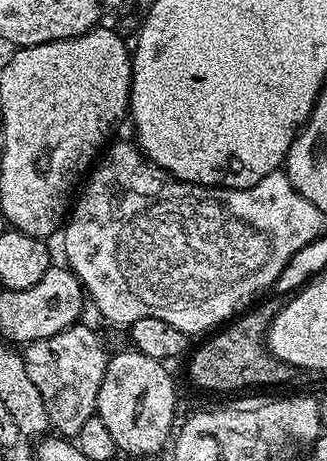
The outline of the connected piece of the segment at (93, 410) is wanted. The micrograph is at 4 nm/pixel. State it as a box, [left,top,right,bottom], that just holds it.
[24,326,107,439]

